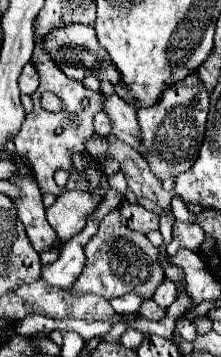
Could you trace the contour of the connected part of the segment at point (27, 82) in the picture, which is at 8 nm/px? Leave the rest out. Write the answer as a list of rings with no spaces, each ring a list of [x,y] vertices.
[[[27,63],[21,72],[21,75],[18,79],[18,86],[20,92],[27,95],[33,95],[33,91],[39,86],[39,73],[37,69],[33,67],[33,63]]]

